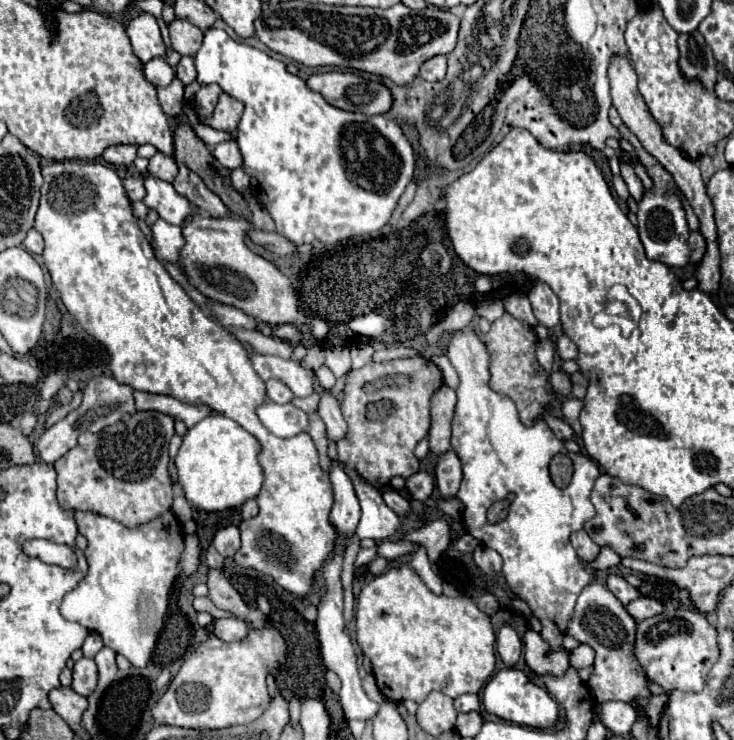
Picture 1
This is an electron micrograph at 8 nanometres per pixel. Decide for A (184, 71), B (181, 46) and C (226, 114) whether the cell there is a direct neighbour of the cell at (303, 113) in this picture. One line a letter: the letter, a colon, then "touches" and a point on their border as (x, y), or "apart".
A: touches (195, 68)
B: touches (200, 45)
C: touches (243, 108)

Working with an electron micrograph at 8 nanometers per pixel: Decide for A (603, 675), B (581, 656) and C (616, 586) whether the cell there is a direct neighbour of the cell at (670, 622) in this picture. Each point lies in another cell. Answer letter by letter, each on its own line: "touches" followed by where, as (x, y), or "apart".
A: touches (636, 657)
B: apart
C: apart

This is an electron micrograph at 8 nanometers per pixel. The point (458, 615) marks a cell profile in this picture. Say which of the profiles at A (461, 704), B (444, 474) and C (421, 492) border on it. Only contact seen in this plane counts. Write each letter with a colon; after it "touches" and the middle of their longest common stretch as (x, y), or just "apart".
A: touches (467, 693)
B: apart
C: apart

